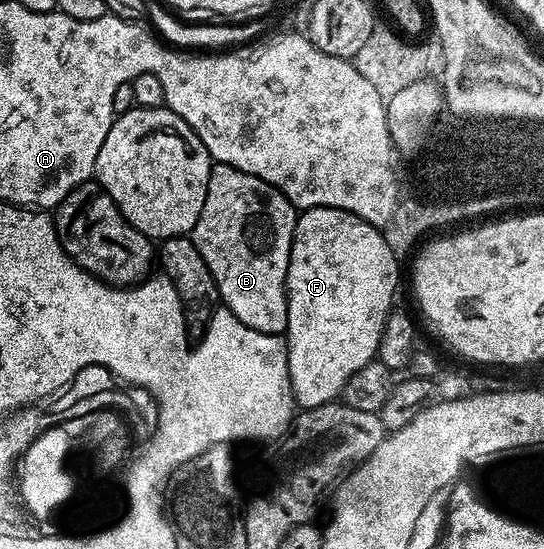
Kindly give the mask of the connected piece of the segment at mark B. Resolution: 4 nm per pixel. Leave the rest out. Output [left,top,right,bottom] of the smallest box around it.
[190,163,297,336]

